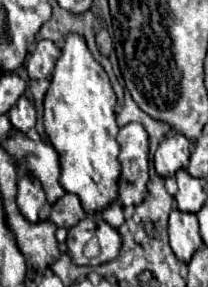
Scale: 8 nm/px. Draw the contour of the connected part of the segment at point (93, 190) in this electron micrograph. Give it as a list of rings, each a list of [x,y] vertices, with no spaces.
[[[78,33],[64,35],[62,55],[56,61],[50,87],[44,97],[44,129],[60,155],[60,185],[80,197],[86,213],[98,213],[116,201],[116,179],[120,177],[116,141],[116,93],[104,67],[92,57],[86,39]]]

